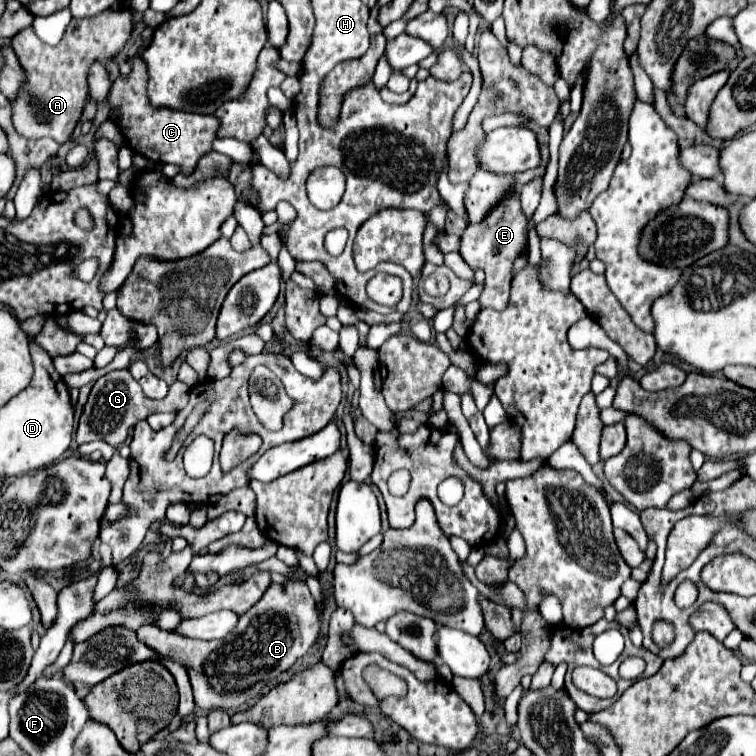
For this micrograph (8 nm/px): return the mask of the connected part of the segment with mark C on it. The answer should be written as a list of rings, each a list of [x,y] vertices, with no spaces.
[[[133,56],[129,58],[129,64],[131,64],[131,72],[127,76],[119,74],[107,96],[111,110],[117,112],[117,126],[123,138],[127,140],[129,148],[145,156],[147,160],[155,164],[173,164],[185,176],[193,174],[199,158],[213,150],[213,140],[217,138],[217,132],[221,126],[219,118],[209,114],[193,114],[193,112],[151,106],[147,96],[149,72],[147,72],[145,60],[141,60],[139,56]]]

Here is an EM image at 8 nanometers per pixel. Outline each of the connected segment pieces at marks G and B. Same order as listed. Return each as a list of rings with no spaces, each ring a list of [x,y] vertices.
[[[111,370],[105,376],[101,376],[87,398],[87,404],[83,406],[83,414],[79,418],[79,428],[77,428],[77,444],[91,442],[91,440],[105,440],[109,442],[115,450],[119,448],[121,442],[125,442],[129,428],[133,428],[129,422],[139,422],[147,418],[149,414],[164,412],[179,412],[185,408],[185,396],[189,400],[191,387],[176,380],[170,387],[168,394],[162,400],[149,400],[141,386],[137,384],[135,378],[131,378],[129,370]]]
[[[291,576],[285,586],[271,584],[265,598],[261,598],[253,610],[247,610],[239,618],[235,630],[223,640],[191,640],[175,632],[169,634],[165,630],[157,630],[157,626],[137,628],[137,638],[151,648],[159,660],[169,658],[187,668],[199,710],[231,712],[255,702],[283,672],[305,656],[319,636],[319,628],[309,588],[305,582]]]

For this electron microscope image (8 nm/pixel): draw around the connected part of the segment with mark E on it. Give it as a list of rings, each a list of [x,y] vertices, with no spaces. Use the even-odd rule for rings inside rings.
[[[509,198],[505,206],[497,206],[493,214],[481,224],[469,224],[461,234],[461,256],[471,268],[483,268],[487,274],[487,288],[481,294],[479,302],[483,306],[497,306],[503,308],[509,300],[509,282],[513,264],[521,254],[527,254],[527,222],[521,218],[521,206],[517,206],[517,198]]]

